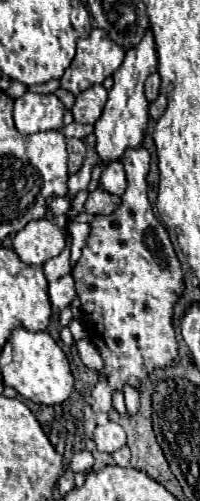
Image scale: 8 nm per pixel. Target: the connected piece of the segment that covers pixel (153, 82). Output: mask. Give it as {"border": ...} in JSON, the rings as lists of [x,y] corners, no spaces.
{"border":[[[153,72],[153,74],[145,80],[145,98],[147,98],[149,102],[153,102],[153,100],[157,98],[157,94],[159,94],[159,84],[161,84],[161,78],[159,78],[157,72]]]}

